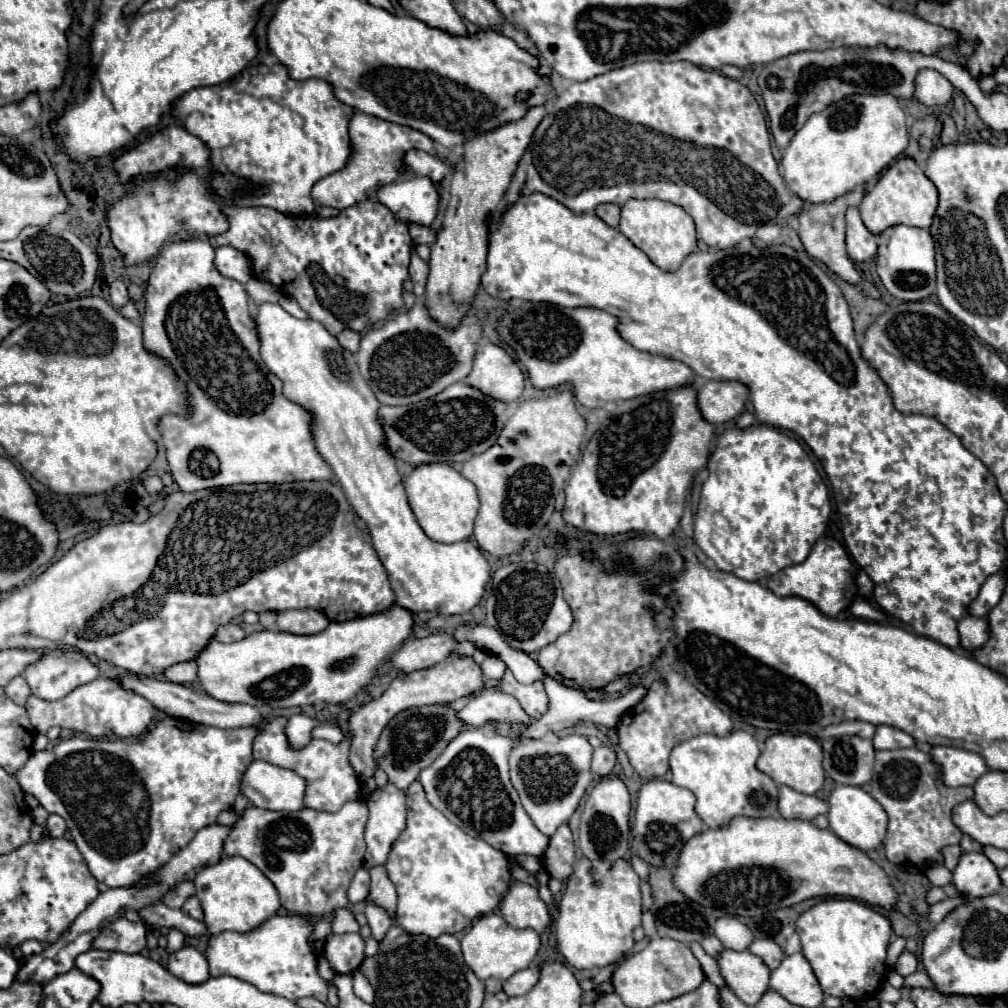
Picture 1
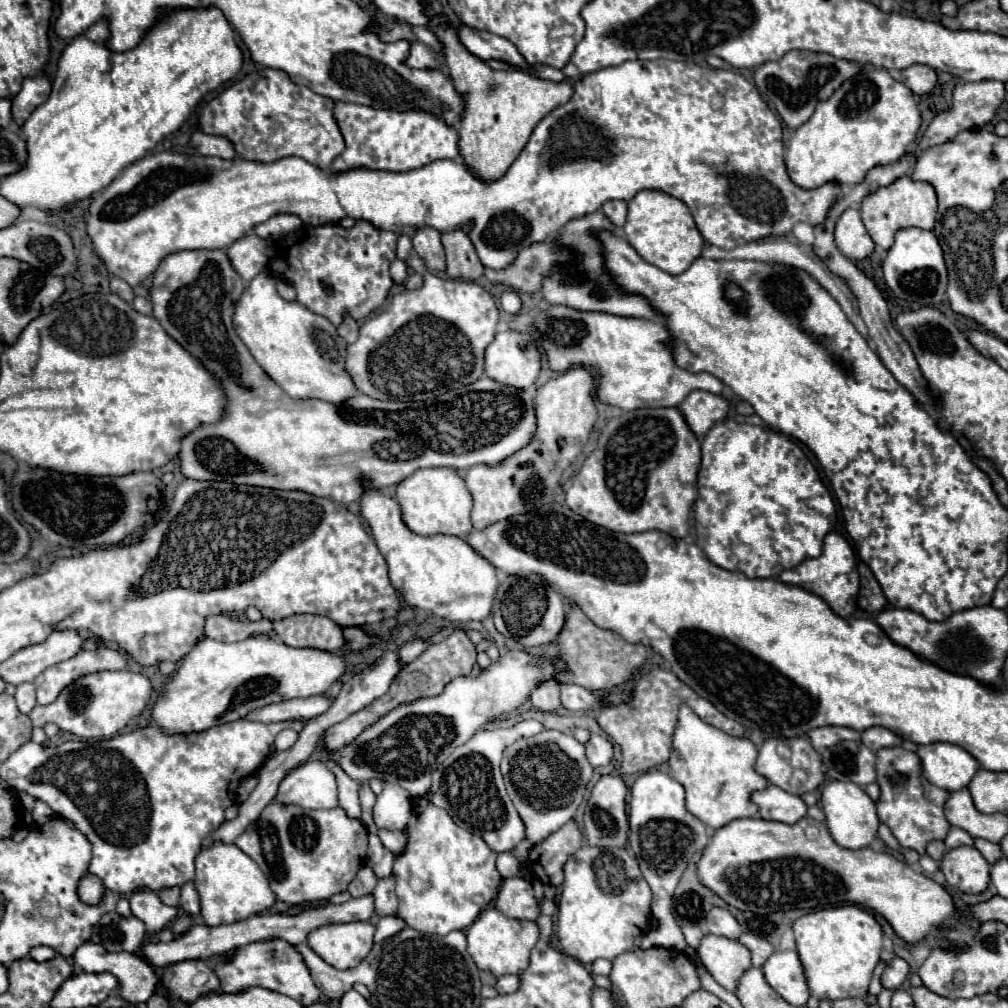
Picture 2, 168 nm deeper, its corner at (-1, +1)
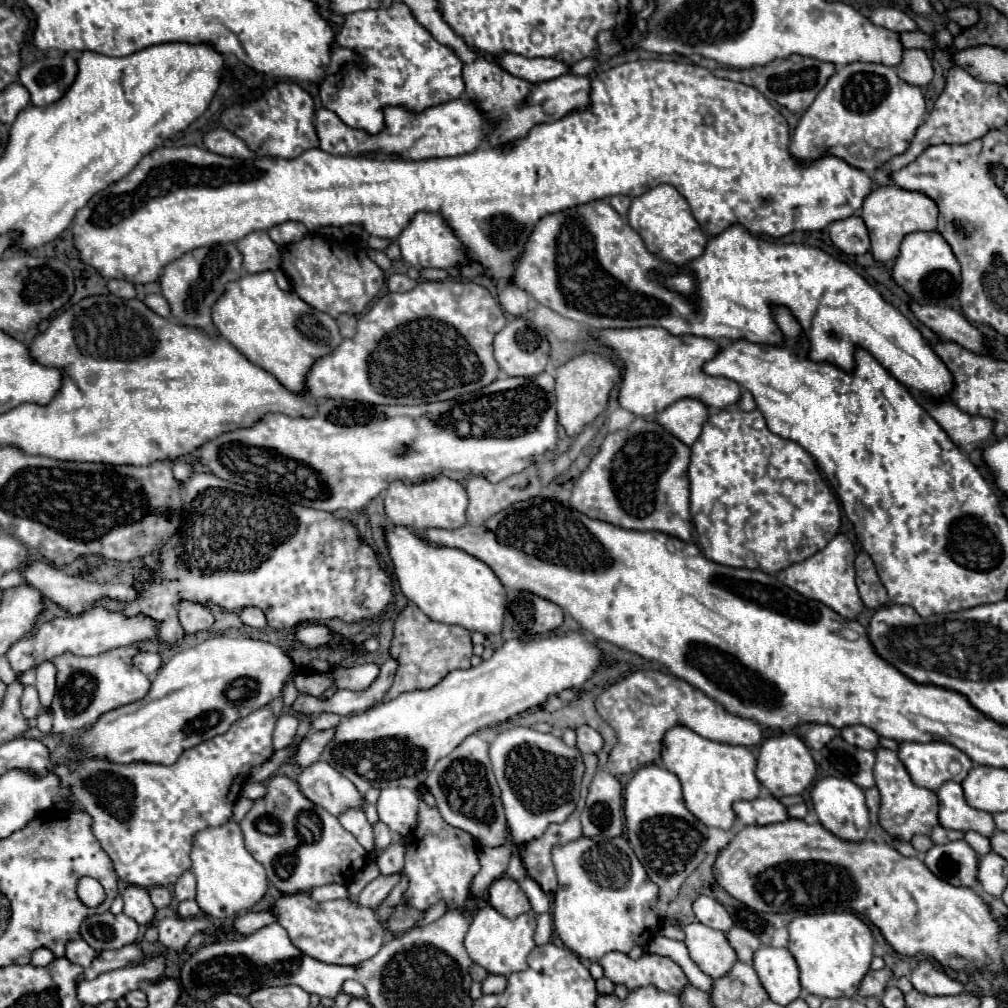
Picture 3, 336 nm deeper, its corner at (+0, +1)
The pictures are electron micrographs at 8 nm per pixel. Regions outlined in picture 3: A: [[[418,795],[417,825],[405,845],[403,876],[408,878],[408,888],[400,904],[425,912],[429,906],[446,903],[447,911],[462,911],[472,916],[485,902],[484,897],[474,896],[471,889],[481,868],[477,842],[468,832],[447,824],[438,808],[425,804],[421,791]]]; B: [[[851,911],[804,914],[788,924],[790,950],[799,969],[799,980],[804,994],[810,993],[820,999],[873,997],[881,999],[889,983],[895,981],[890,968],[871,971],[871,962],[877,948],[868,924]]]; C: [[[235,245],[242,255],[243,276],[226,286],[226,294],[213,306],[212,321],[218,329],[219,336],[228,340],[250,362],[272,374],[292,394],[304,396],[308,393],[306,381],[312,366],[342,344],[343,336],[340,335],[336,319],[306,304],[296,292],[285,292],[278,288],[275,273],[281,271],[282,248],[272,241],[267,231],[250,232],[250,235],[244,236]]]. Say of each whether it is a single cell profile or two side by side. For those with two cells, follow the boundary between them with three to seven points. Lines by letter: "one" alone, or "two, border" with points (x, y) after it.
A: one
B: two, border (871, 971), (861, 980), (857, 989), (858, 996)
C: two, border (243, 273), (254, 273), (266, 269), (274, 273)

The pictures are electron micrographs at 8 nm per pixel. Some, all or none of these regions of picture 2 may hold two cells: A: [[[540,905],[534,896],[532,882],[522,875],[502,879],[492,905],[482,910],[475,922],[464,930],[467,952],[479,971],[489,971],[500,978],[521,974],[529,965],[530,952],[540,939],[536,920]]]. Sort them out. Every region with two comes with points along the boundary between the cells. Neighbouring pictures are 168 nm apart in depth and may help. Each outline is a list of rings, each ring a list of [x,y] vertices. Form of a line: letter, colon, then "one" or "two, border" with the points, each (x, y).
A: two, border (493, 903), (509, 917), (535, 921)

